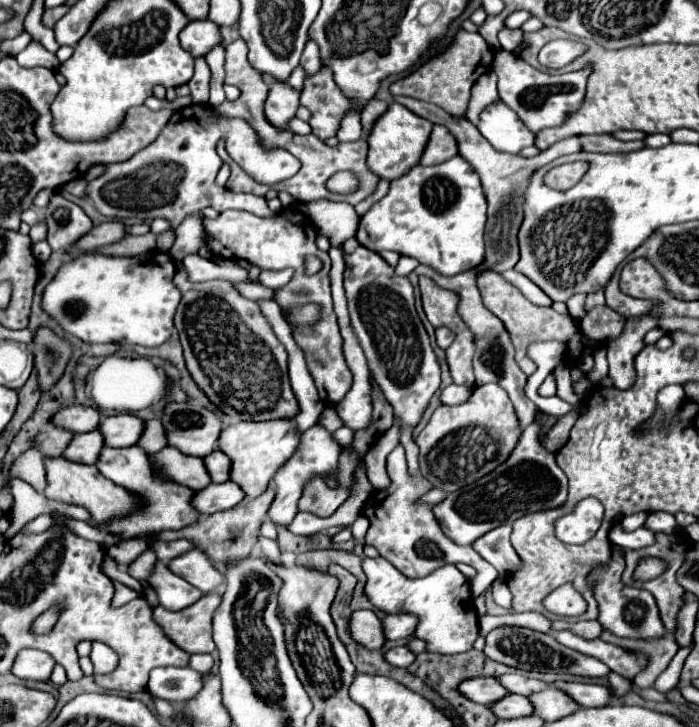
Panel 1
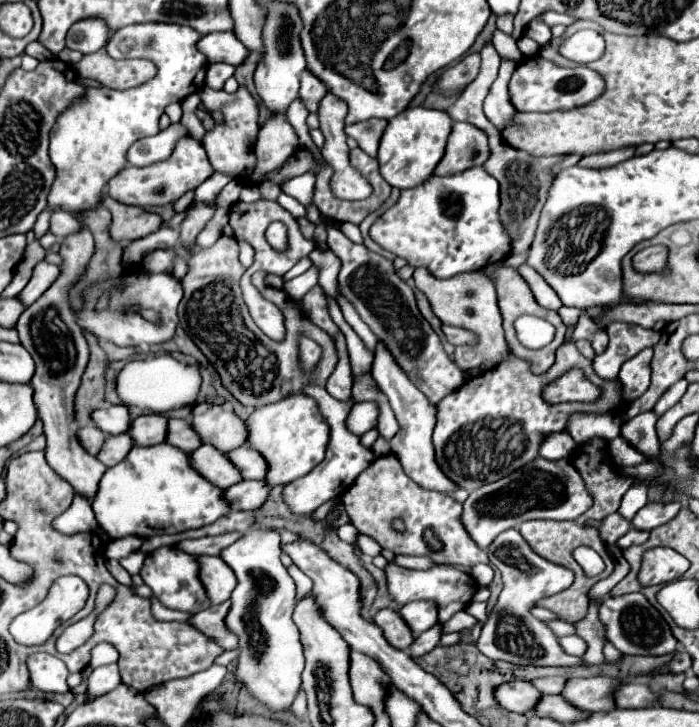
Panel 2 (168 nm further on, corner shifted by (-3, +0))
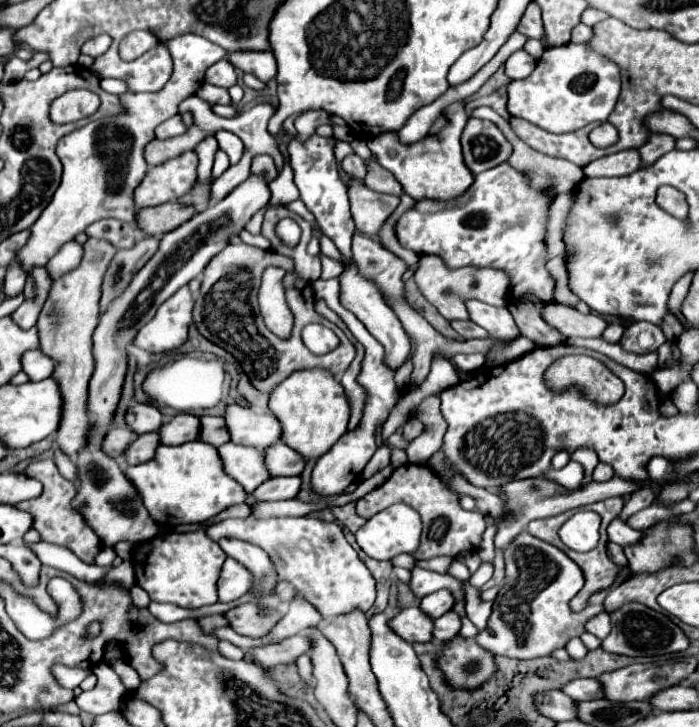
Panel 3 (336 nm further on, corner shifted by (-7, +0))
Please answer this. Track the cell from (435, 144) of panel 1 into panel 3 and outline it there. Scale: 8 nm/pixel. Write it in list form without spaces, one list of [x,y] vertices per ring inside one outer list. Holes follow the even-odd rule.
[[[469,118],[463,136],[463,158],[473,174],[489,170],[511,156],[511,144],[493,122]]]

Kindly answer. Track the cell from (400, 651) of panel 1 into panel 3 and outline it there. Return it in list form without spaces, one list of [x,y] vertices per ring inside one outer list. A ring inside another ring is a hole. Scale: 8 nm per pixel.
[[[451,610],[451,612],[447,612],[447,614],[443,614],[441,618],[435,620],[433,638],[435,638],[437,642],[449,642],[449,640],[453,640],[453,638],[457,636],[459,628],[461,628],[461,620],[459,620],[459,616]]]

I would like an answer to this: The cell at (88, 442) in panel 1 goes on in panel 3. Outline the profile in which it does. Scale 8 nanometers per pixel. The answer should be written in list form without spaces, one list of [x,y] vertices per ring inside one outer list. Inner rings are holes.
[[[149,432],[149,434],[141,434],[131,442],[131,448],[127,448],[127,464],[141,464],[153,458],[155,448],[159,446],[159,434],[157,432]]]

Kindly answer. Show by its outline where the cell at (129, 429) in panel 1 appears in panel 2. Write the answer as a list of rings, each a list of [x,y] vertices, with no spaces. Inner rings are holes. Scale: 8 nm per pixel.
[[[149,414],[139,416],[131,422],[129,436],[135,436],[137,446],[153,446],[161,444],[167,438],[167,416],[163,414]]]

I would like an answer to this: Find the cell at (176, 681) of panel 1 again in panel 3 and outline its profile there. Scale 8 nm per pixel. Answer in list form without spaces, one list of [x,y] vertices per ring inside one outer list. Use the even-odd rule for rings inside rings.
[[[221,640],[219,646],[221,646],[221,654],[223,654],[223,658],[229,658],[229,660],[241,660],[243,654],[245,654],[241,648],[233,646],[233,644],[227,642],[227,640]]]

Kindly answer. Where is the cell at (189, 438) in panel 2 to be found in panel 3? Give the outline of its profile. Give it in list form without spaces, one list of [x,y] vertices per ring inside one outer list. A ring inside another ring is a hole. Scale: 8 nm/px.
[[[199,416],[201,422],[201,430],[199,430],[199,440],[213,444],[213,446],[221,446],[229,440],[227,430],[225,430],[225,422],[223,418],[211,418],[211,416]]]

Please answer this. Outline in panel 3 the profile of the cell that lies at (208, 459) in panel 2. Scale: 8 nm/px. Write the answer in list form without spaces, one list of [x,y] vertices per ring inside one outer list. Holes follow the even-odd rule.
[[[233,442],[223,444],[217,448],[221,460],[223,460],[223,470],[237,480],[245,492],[253,492],[261,482],[265,482],[269,472],[265,470],[263,464],[263,452],[251,446],[237,446]]]

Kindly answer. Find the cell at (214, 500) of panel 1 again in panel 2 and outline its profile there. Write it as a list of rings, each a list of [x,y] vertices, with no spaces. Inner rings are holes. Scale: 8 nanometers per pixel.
[[[243,480],[227,488],[227,500],[233,510],[255,510],[263,506],[271,486],[265,480]],[[255,506],[255,508],[249,508]]]

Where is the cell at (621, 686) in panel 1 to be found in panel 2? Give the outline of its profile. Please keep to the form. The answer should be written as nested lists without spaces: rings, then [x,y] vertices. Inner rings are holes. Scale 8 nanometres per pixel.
[[[593,602],[589,606],[589,614],[577,622],[577,634],[587,642],[588,647],[585,654],[582,656],[582,660],[587,665],[602,664],[606,662],[603,647],[608,642],[605,637],[605,628],[601,622],[599,622],[599,616],[597,616],[597,608],[599,604]]]

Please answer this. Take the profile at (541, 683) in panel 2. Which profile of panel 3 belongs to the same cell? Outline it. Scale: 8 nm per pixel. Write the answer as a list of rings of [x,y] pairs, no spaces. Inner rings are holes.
[[[577,678],[577,680],[571,680],[567,682],[563,688],[561,688],[563,694],[571,696],[575,702],[581,702],[581,700],[595,700],[595,698],[601,698],[601,686],[595,678]]]

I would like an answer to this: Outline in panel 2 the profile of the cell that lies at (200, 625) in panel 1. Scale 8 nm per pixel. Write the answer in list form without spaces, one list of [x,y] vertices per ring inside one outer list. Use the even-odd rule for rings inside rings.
[[[223,602],[217,606],[209,606],[207,610],[195,614],[191,618],[191,624],[195,628],[199,628],[203,634],[207,636],[215,636],[215,640],[219,640],[219,644],[223,644],[225,650],[233,650],[239,646],[239,638],[237,634],[233,634],[227,626],[225,626],[225,616],[231,608],[231,602]]]

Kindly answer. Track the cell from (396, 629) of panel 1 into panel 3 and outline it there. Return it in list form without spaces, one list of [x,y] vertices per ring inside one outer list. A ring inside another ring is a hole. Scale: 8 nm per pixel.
[[[439,590],[435,594],[429,594],[425,598],[421,598],[419,608],[429,616],[429,618],[439,618],[445,612],[449,612],[453,608],[453,596],[449,590]]]

